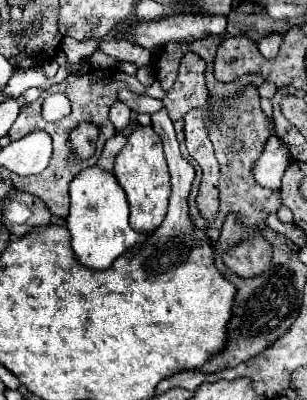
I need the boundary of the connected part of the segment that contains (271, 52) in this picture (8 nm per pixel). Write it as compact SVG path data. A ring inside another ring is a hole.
M270 34L266 36L258 43L258 49L260 53L267 59L273 59L277 56L280 46L283 41L281 34Z

